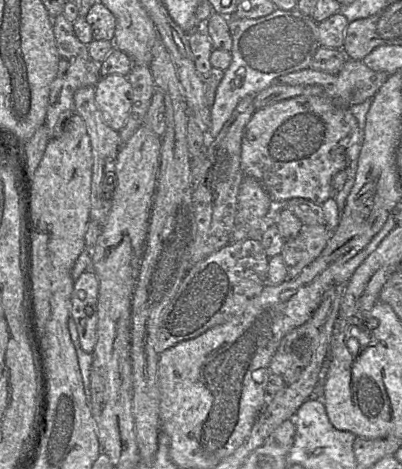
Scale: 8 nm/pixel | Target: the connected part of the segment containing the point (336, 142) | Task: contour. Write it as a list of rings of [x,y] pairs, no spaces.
[[[300,95],[256,110],[246,125],[241,148],[244,175],[256,178],[276,205],[293,198],[323,204],[335,195],[333,176],[348,164],[346,149],[359,131],[350,108],[327,96]]]

